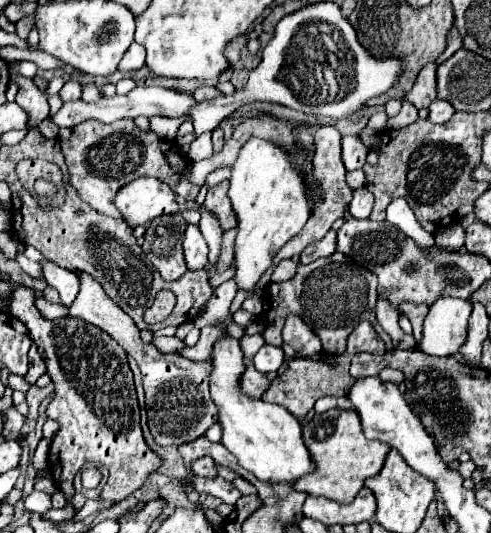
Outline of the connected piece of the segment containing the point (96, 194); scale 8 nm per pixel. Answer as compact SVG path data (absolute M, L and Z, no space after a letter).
M130 118L116 120L112 124L102 124L100 120L86 120L78 126L74 126L72 138L68 142L62 142L62 152L66 154L66 166L70 170L70 182L94 210L122 218L118 208L114 208L114 196L116 190L130 184L134 178L140 176L154 176L158 180L170 182L170 176L174 176L174 170L170 168L160 138L156 134L142 134Z

